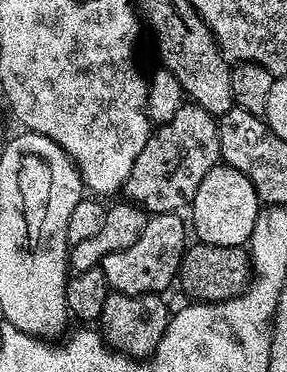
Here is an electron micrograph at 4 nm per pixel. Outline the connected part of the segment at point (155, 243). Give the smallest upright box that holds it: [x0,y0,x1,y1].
[99,212,187,296]

